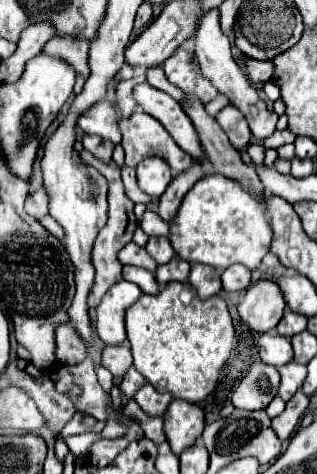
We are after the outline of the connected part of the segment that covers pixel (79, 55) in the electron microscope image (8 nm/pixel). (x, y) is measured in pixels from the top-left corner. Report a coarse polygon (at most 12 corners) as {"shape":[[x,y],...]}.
{"shape":[[54,37],[44,53],[76,69],[74,93],[88,79],[88,41]]}

